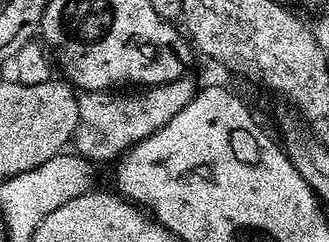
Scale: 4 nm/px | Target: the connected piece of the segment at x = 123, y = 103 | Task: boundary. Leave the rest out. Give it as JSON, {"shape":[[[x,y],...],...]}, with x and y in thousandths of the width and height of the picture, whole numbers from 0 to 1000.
{"shape":[[[559,310],[541,335],[514,335],[505,351],[462,351],[429,376],[261,376],[237,405],[237,545],[231,554],[234,628],[277,674],[334,665],[386,632],[474,541],[495,533],[529,479],[547,475],[559,442],[587,409],[596,347],[578,310]]]}

